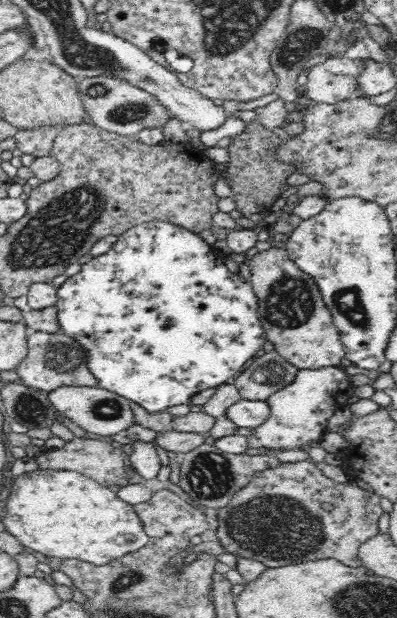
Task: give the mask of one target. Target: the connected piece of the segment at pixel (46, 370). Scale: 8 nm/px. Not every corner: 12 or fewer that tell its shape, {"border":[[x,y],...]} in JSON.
{"border":[[30,331],[16,372],[45,392],[96,387],[86,350],[59,332]]}

